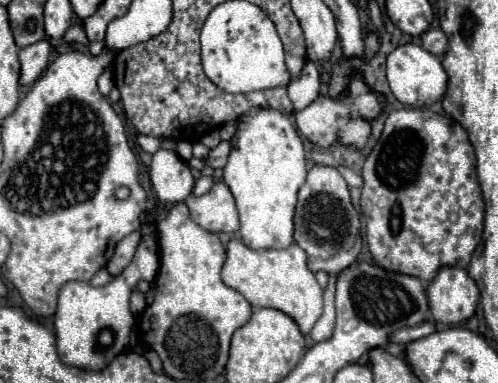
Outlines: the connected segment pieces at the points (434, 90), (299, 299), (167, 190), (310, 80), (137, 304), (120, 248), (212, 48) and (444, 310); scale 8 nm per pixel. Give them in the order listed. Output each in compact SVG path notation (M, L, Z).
M414 43L400 45L398 49L394 49L388 55L386 75L388 75L388 83L390 83L394 97L400 103L410 105L410 107L432 107L436 101L440 101L444 97L446 87L448 87L448 75L444 73L442 61L436 55L432 55L430 51L426 51Z
M232 239L226 247L228 259L222 267L222 281L240 291L254 307L272 307L294 319L306 335L322 315L322 287L306 265L306 253L298 245L288 249L252 251L240 239Z
M160 149L152 157L150 179L160 203L178 203L192 193L194 177L176 151Z
M312 61L306 63L300 83L292 83L288 85L292 87L292 99L294 99L294 107L304 109L306 105L310 105L318 95L320 95L320 79L318 79L318 71L316 65Z
M138 289L132 291L132 299L130 299L130 309L134 315L142 313L146 309L146 299L144 299L144 293L140 293Z
M138 229L136 233L130 233L128 237L124 237L116 245L116 253L112 255L112 261L108 261L108 265L106 265L108 271L110 271L110 275L116 277L116 275L120 275L124 271L124 267L130 265L134 253L136 253L136 247L140 245L140 241L142 241L142 231Z
M226 1L208 15L202 35L202 67L208 79L228 93L248 93L290 83L282 41L270 17L250 1Z
M444 267L426 287L426 293L434 319L446 325L470 319L480 301L476 281L460 267Z

